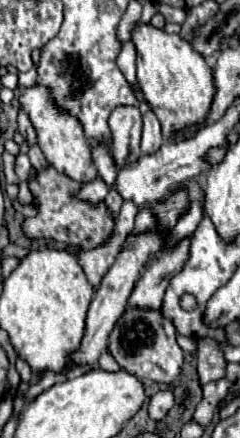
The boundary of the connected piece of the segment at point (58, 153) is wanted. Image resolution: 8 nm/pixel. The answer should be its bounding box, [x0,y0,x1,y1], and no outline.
[19,84,97,182]

